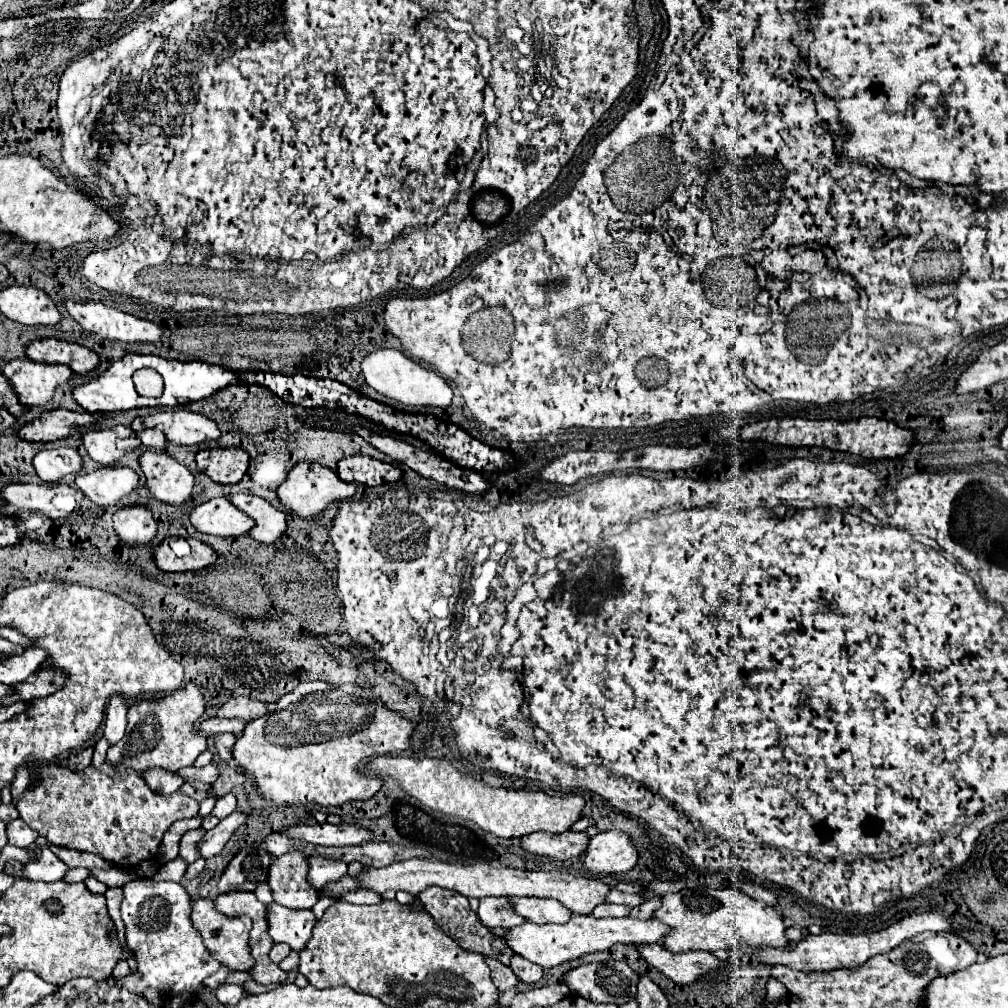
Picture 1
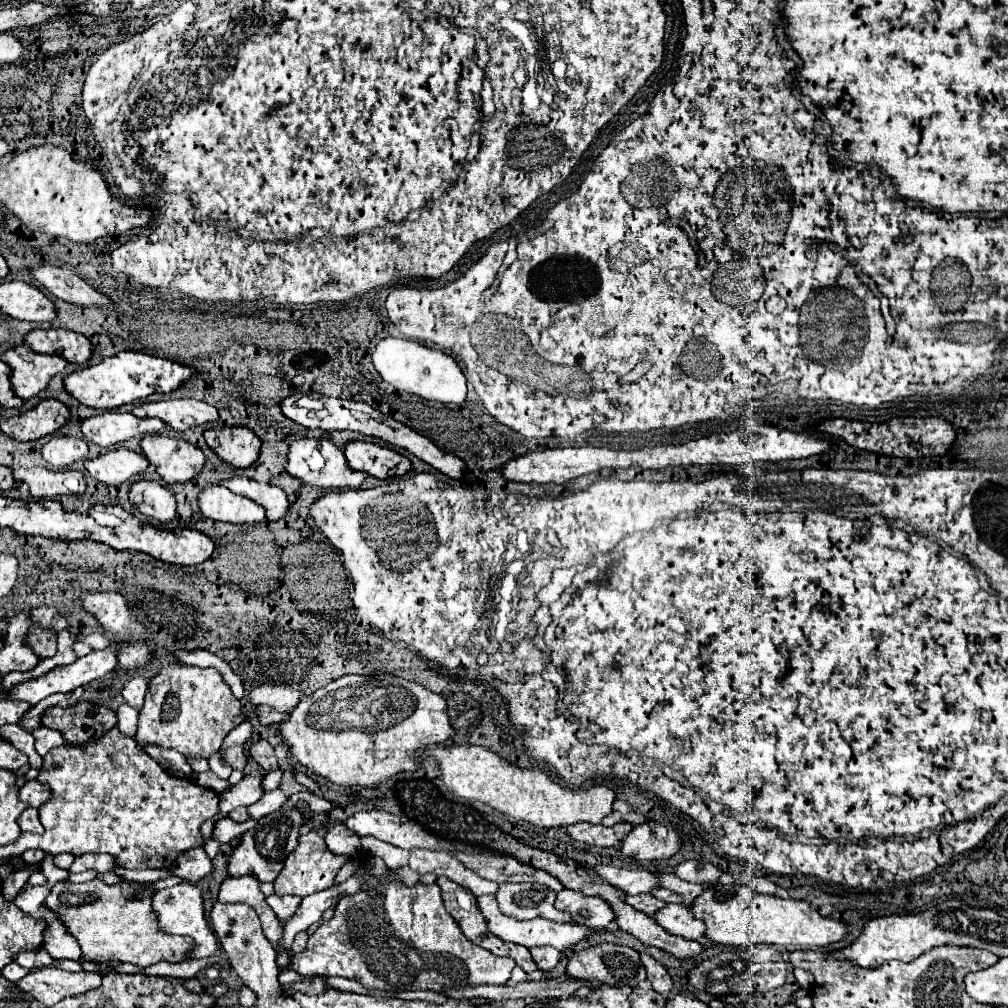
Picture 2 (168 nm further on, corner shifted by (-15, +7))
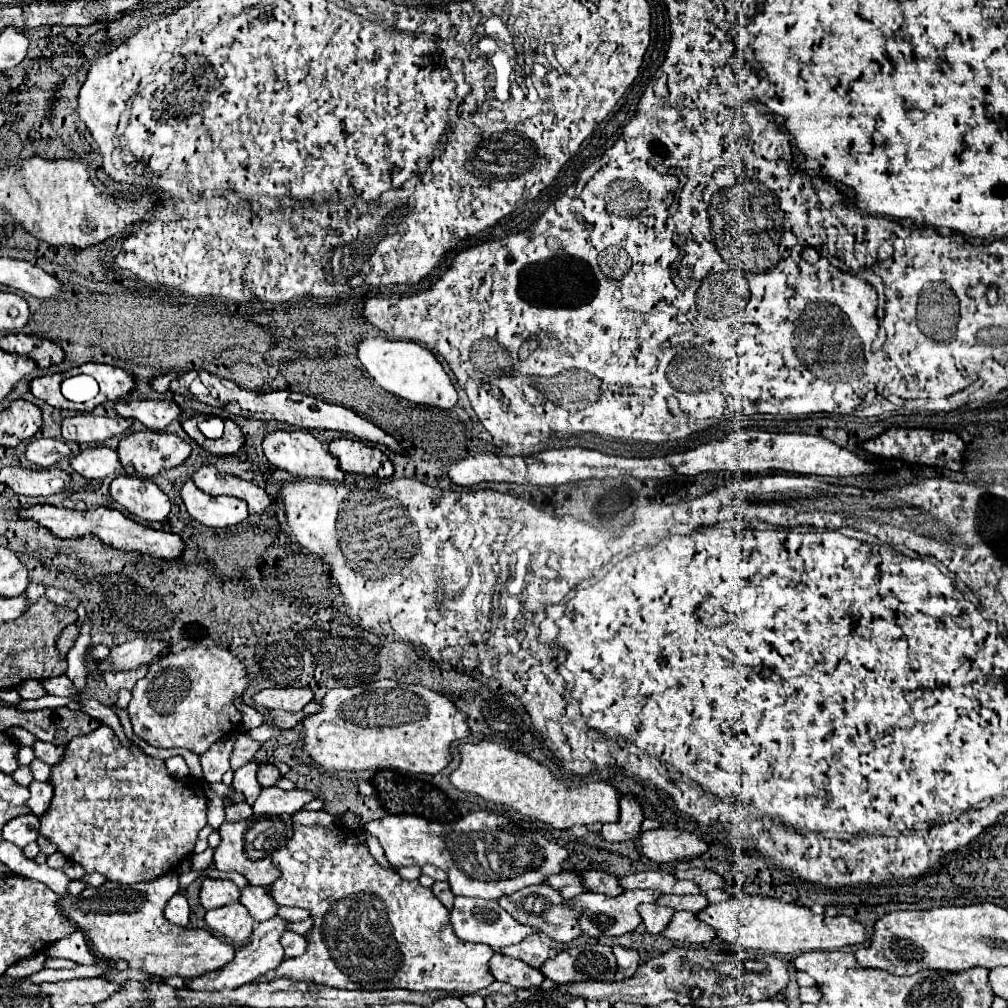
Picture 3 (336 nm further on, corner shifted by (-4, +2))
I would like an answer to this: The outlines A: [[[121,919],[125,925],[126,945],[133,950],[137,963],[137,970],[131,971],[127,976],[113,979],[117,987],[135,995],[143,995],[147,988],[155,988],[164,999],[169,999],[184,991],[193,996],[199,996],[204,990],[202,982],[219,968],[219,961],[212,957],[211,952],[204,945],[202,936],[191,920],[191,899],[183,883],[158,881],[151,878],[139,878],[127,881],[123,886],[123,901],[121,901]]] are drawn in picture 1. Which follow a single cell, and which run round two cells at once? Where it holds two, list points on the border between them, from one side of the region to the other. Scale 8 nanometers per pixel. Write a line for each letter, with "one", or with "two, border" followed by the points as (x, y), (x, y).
A: one

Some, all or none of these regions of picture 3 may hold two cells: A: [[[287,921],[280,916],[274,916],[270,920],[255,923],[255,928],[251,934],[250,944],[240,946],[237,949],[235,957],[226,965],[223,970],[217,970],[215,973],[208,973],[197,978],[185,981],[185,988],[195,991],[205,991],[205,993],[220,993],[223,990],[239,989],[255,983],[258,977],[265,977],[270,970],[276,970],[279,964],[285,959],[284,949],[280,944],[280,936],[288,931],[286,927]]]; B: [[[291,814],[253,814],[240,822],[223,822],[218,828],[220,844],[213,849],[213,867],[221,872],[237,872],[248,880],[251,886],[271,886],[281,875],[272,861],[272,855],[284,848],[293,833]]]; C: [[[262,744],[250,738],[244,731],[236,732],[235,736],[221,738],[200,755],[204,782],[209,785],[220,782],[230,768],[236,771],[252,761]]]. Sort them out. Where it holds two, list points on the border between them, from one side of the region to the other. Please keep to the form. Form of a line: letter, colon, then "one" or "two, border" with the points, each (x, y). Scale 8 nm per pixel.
A: one
B: one
C: two, border (235, 736), (228, 759), (231, 767)

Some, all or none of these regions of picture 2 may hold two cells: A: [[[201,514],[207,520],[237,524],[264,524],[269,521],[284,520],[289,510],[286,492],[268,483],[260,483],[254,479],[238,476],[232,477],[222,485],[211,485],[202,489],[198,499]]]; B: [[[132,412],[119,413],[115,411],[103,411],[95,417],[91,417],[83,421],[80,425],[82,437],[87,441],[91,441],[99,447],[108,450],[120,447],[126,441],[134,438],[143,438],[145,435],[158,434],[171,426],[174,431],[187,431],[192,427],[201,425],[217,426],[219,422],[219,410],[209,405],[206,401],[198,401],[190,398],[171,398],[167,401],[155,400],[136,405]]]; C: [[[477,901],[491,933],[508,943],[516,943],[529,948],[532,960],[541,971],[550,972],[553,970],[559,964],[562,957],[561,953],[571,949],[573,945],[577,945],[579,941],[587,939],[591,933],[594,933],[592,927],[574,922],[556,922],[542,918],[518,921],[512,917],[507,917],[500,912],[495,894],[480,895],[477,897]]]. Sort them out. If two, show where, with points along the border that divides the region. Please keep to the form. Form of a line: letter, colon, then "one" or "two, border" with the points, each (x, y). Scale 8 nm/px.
A: two, border (221, 485), (226, 486), (236, 494), (247, 496), (260, 504), (264, 508), (266, 521)
B: two, border (131, 412), (139, 418), (159, 418), (168, 425)
C: two, border (530, 950), (533, 947), (550, 945), (561, 952)

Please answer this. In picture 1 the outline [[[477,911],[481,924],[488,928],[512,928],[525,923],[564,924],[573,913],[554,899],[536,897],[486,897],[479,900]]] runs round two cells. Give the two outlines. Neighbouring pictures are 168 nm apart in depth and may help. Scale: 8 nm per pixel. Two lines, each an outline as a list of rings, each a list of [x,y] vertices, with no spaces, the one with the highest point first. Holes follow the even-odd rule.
[[[506,896],[486,897],[479,900],[477,911],[481,924],[488,928],[512,928],[525,923],[525,918],[513,911],[512,902]]]
[[[511,897],[510,902],[512,902],[513,911],[533,924],[564,924],[568,923],[573,916],[568,908],[554,899]]]

